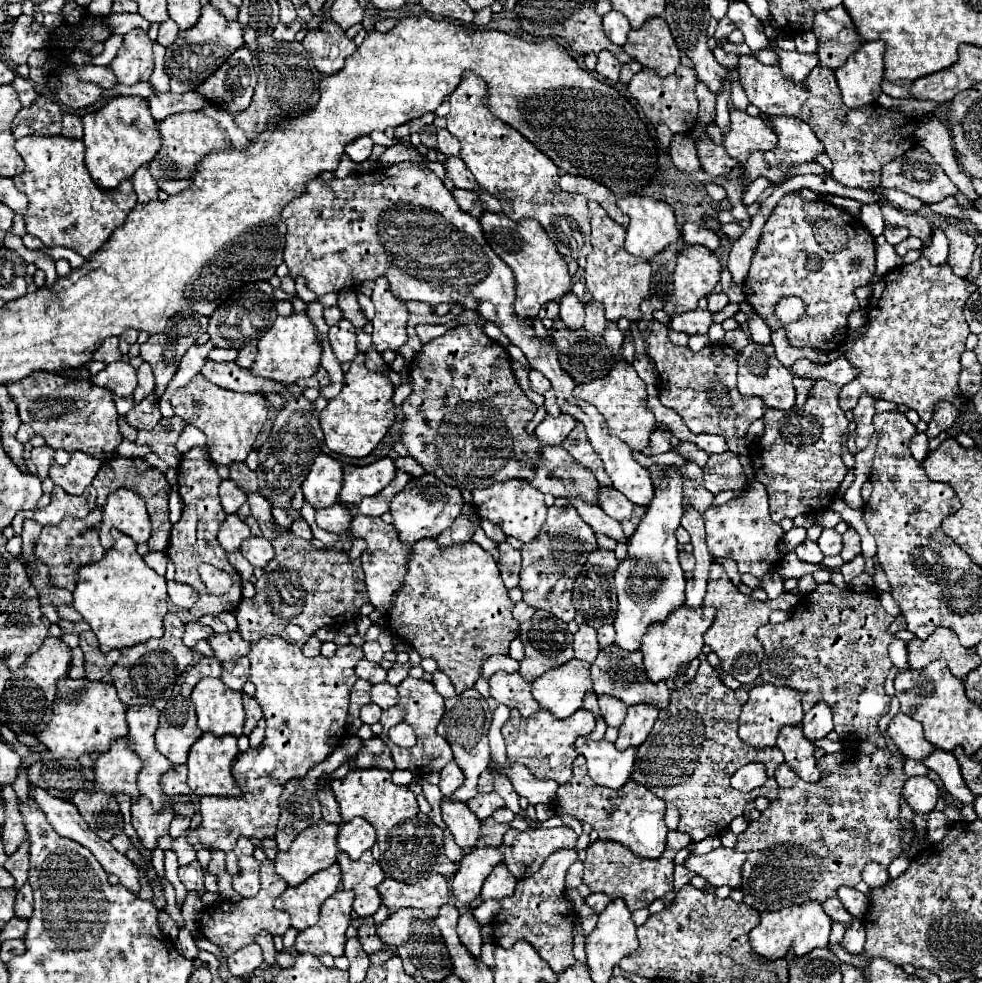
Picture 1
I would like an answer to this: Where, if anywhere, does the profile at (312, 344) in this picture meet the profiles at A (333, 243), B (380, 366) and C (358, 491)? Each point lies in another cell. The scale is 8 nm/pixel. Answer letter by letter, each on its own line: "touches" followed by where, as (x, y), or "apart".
A: apart
B: apart
C: apart

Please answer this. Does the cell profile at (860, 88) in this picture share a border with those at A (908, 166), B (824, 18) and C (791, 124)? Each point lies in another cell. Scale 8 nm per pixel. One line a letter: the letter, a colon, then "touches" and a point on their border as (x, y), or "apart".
A: apart
B: touches (848, 57)
C: apart

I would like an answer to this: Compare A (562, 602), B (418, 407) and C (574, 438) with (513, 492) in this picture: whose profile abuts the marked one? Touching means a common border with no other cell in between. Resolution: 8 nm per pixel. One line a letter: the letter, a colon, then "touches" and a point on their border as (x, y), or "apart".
A: touches (539, 530)
B: touches (507, 480)
C: apart

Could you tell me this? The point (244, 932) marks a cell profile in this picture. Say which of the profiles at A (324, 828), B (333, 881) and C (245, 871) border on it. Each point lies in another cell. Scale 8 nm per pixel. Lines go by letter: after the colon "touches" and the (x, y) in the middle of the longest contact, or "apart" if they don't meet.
A: touches (278, 874)
B: touches (280, 909)
C: touches (259, 886)

